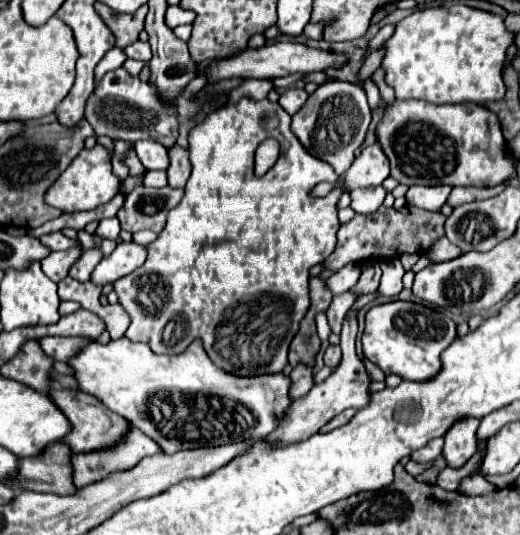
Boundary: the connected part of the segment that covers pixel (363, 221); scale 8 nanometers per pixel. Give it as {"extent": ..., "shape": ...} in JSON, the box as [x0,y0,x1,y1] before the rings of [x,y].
{"extent":[325,204,445,270],"shape":[[[405,204],[401,210],[381,206],[373,214],[357,214],[353,220],[343,224],[337,232],[337,248],[325,260],[329,270],[339,270],[349,262],[365,262],[365,260],[387,260],[401,254],[425,254],[443,234],[445,216],[441,212],[429,212],[415,206]]]}

